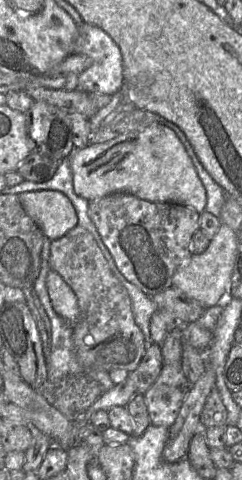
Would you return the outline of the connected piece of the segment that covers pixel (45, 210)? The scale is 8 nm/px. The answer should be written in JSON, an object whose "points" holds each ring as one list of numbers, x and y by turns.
{"points":[[59,191,23,192,18,198,27,215,50,241,61,238,78,225,73,204]]}

